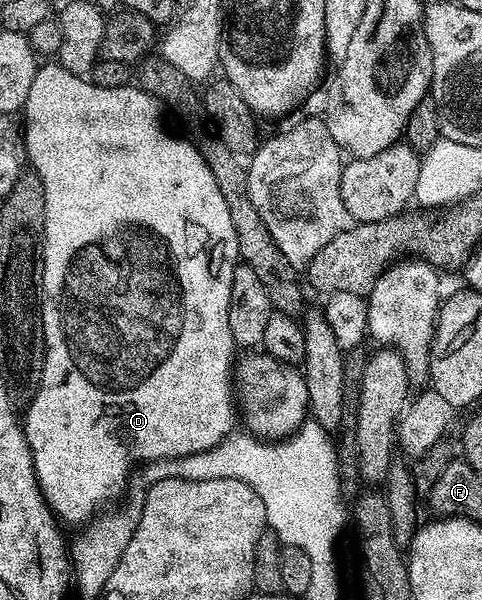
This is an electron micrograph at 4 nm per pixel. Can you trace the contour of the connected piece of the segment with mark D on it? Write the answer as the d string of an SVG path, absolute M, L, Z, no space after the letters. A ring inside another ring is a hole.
M58 64L43 65L40 65L36 69L33 76L33 84L29 87L29 96L25 100L21 111L21 129L23 132L23 142L27 146L27 161L30 169L41 180L41 184L45 184L45 232L43 233L43 344L45 349L43 352L41 384L36 388L35 395L31 397L30 402L26 403L25 410L27 410L27 415L24 413L21 421L23 423L23 431L27 437L27 443L31 449L31 455L33 456L35 475L39 481L39 490L43 493L43 499L47 501L52 514L55 515L56 519L62 520L64 523L67 521L87 524L96 517L95 509L98 508L99 502L107 502L110 498L117 497L126 488L127 477L130 476L131 469L135 465L138 467L140 464L162 462L169 458L184 458L187 454L200 454L206 450L213 449L218 442L222 442L228 434L236 429L237 402L233 397L233 363L237 358L237 347L233 340L233 332L229 332L229 300L231 299L233 272L240 261L239 245L237 244L237 232L233 228L233 220L229 216L229 208L225 205L225 196L221 196L221 192L217 188L217 180L213 180L213 172L209 172L209 164L205 164L198 145L191 143L190 146L185 139L174 138L159 123L161 103L158 98L140 90L134 84L128 84L121 88L97 88L91 81L84 80L80 75L69 72L63 66Z

